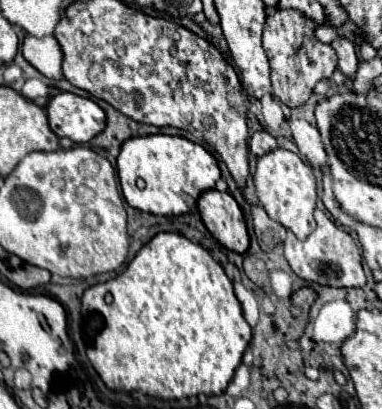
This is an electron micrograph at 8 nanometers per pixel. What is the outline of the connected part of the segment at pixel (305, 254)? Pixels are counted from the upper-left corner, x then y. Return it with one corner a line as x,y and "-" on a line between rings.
315,209
313,215
317,221
317,227
305,241
297,239
291,231
287,231
285,259
289,261
293,273
297,273
301,279
309,283
331,285
331,287
363,287
365,279
363,279
363,267
361,267
361,251
353,235
343,231
337,223
333,223
333,219
325,211

